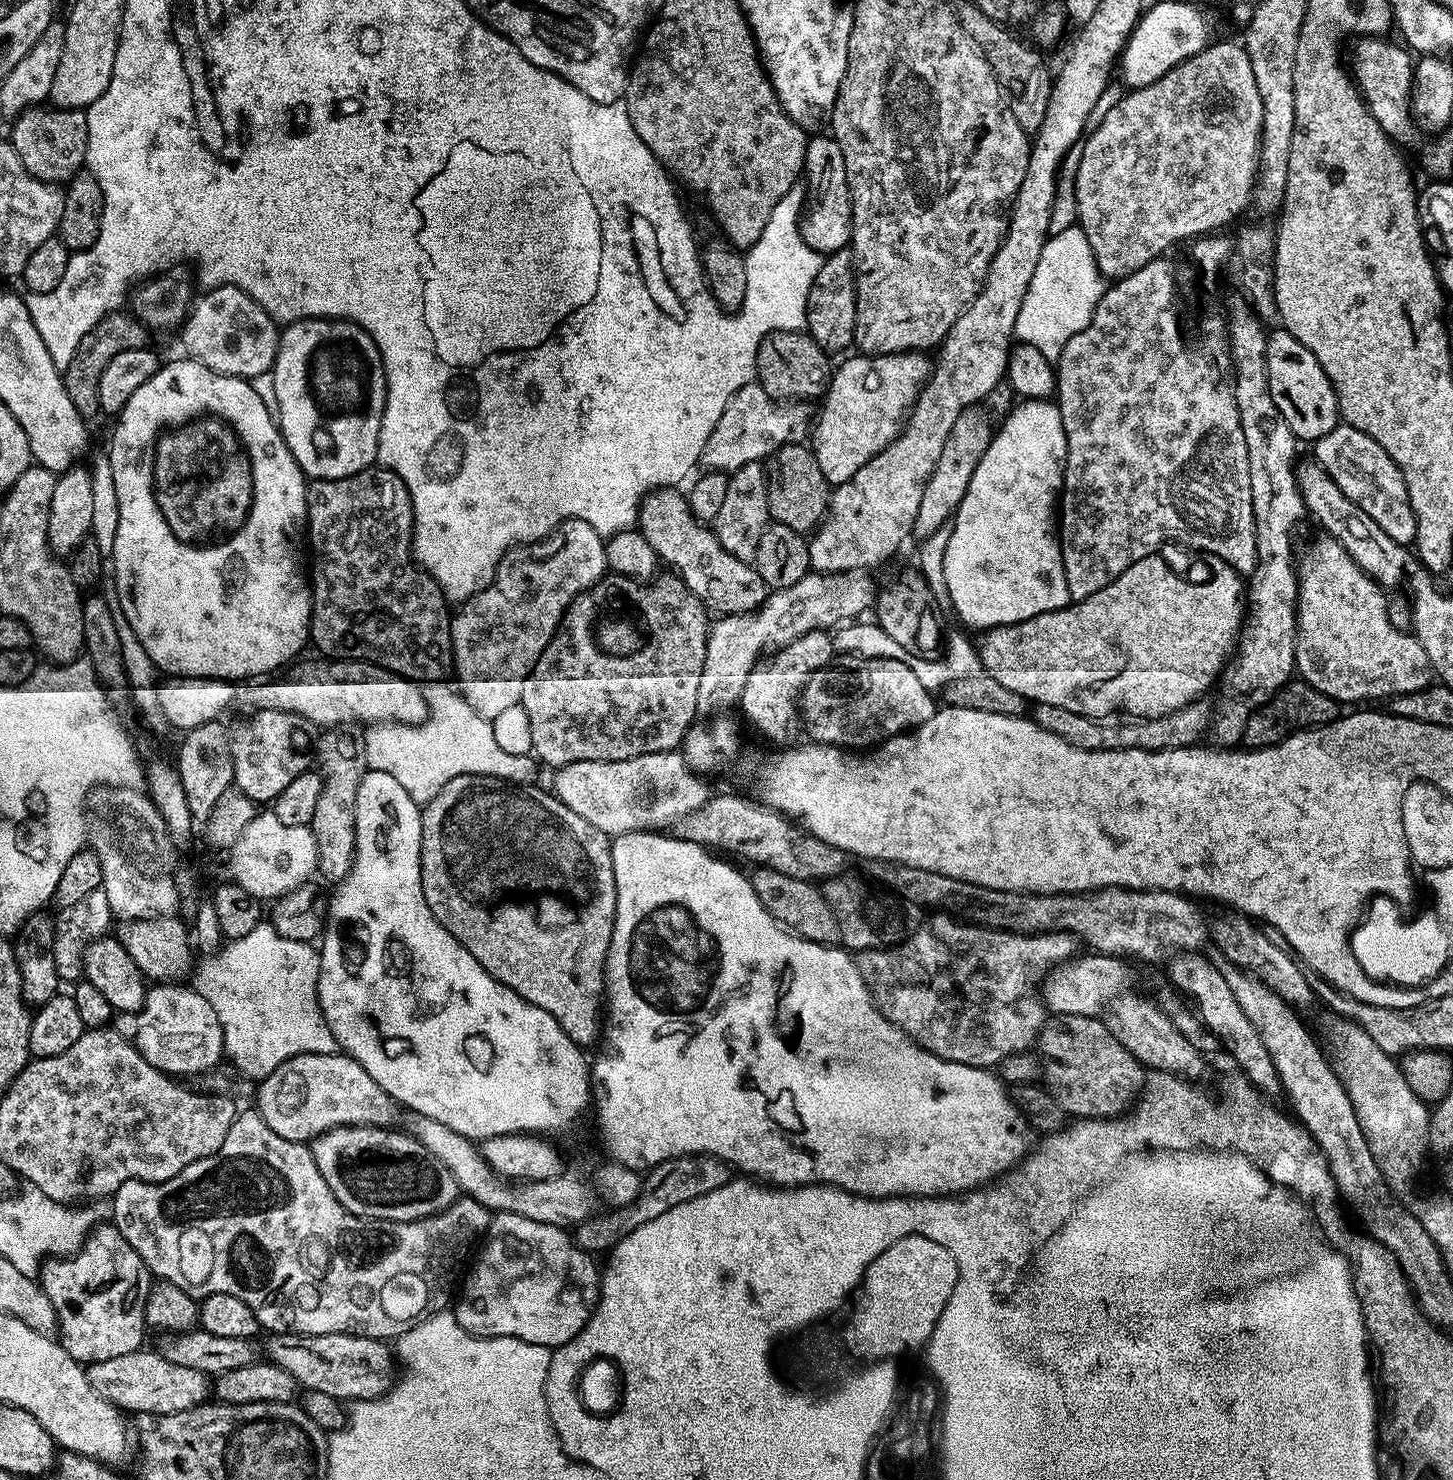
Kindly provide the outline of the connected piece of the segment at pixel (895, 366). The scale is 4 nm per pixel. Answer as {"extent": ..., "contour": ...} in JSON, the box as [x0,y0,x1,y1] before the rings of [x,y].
{"extent":[810,350,934,486],"contour":[[[920,350],[881,356],[855,355],[849,355],[844,358],[849,360],[835,365],[828,391],[819,405],[820,417],[810,441],[819,469],[831,486],[850,482],[870,458],[900,435],[901,427],[934,367],[933,361],[927,360],[924,357],[927,355]]]}

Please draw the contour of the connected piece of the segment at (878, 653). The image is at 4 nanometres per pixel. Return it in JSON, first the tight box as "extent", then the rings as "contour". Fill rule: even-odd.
{"extent":[832,620,982,694],"contour":[[[862,620],[841,625],[832,636],[833,649],[843,655],[853,655],[860,657],[886,657],[894,662],[902,662],[906,666],[910,666],[910,670],[914,670],[914,674],[918,674],[918,679],[922,681],[922,686],[926,686],[929,692],[936,694],[946,689],[958,679],[974,678],[982,672],[980,667],[979,651],[963,636],[963,631],[956,632],[947,637],[946,651],[939,658],[934,660],[923,660],[917,656],[911,656],[906,650],[902,650],[902,646],[898,646],[898,642],[894,642],[894,638],[886,634],[884,630],[875,622]]]}

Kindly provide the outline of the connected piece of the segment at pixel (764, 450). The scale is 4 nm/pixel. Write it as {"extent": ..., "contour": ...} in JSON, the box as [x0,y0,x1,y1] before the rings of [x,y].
{"extent":[700,382,804,474],"contour":[[[758,382],[742,386],[742,390],[726,402],[726,410],[722,410],[718,426],[710,430],[710,438],[706,438],[706,446],[700,455],[700,464],[709,472],[731,474],[747,464],[767,461],[779,445],[797,443],[796,424],[802,423],[804,416],[792,408],[795,407],[772,400]]]}

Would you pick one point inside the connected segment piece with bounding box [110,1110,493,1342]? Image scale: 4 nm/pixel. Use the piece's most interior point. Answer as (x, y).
(255, 1219)

